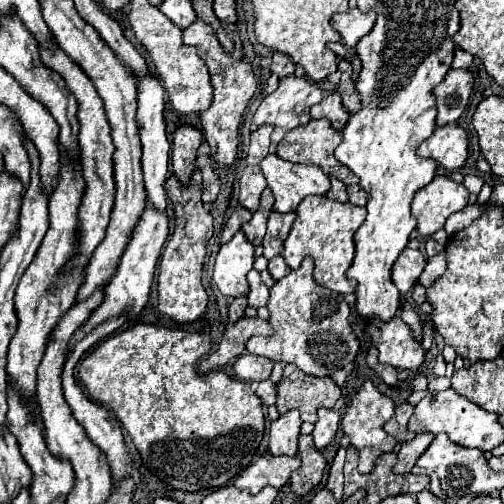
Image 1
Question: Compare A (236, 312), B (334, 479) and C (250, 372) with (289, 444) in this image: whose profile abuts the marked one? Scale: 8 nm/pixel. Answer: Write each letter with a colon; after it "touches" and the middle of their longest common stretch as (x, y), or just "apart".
A: apart
B: apart
C: apart

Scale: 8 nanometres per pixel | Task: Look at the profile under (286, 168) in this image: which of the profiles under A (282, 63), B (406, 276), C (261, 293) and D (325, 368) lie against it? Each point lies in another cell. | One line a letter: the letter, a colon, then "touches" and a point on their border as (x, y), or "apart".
A: apart
B: apart
C: apart
D: apart

